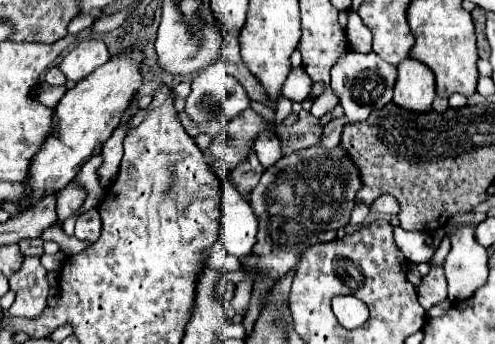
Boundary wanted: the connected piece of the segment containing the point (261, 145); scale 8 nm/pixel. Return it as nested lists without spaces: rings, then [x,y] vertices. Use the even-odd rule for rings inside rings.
[[[267,129],[261,131],[255,145],[253,145],[253,149],[255,149],[255,153],[257,153],[263,167],[271,167],[273,163],[277,163],[283,157],[279,139],[269,137],[269,135],[271,135],[271,131],[267,131]]]

